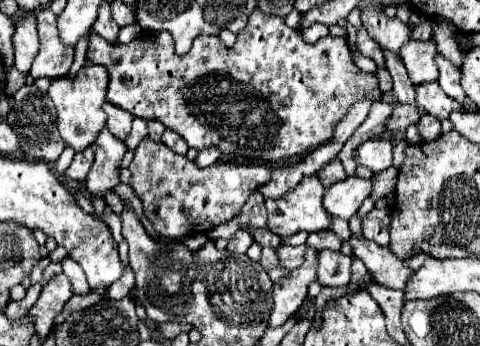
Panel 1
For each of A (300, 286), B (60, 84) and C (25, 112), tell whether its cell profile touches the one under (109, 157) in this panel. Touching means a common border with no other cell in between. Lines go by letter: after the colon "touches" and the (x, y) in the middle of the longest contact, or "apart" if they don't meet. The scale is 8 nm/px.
A: apart
B: touches (97, 135)
C: apart

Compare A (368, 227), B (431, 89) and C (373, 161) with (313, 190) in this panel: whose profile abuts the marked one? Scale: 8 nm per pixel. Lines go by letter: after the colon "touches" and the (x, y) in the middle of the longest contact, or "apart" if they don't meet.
A: apart
B: apart
C: apart

